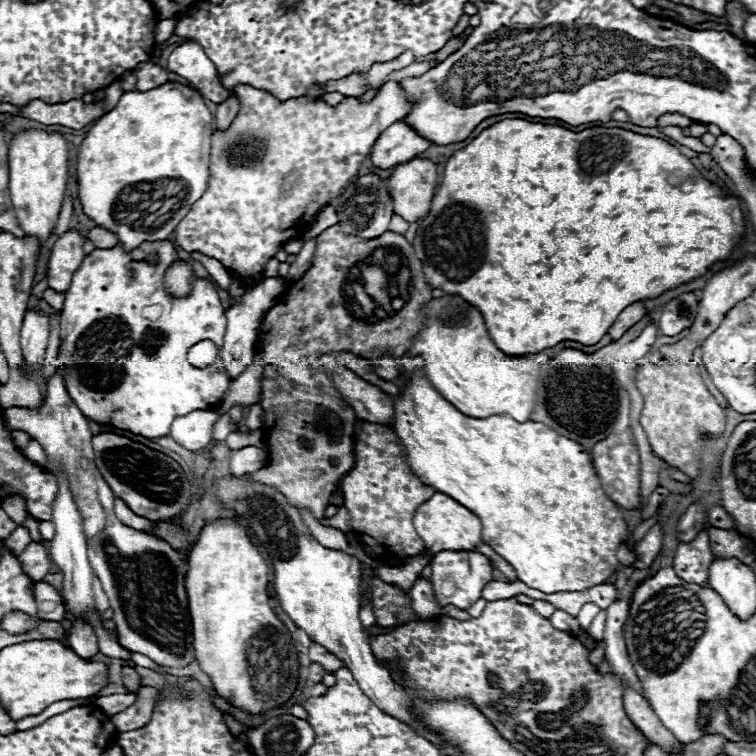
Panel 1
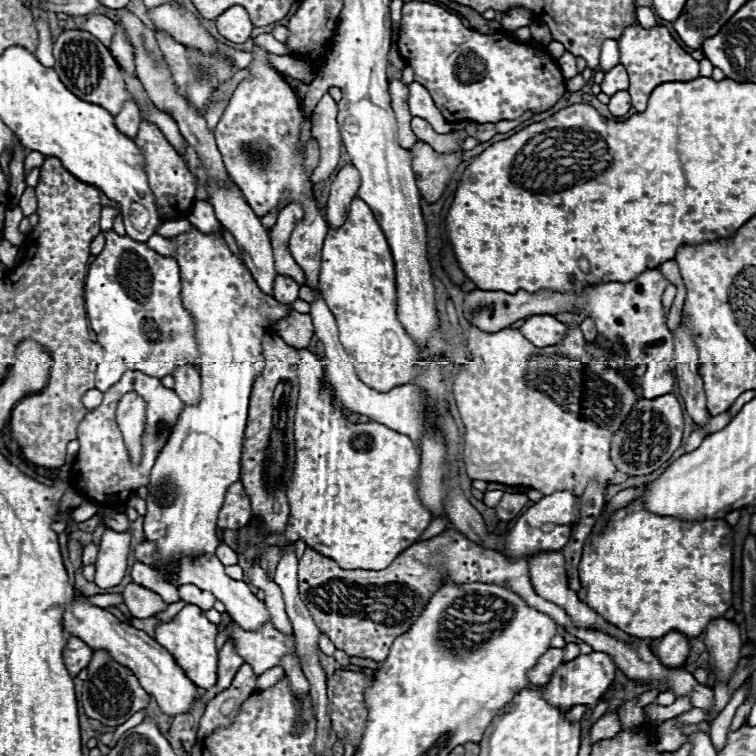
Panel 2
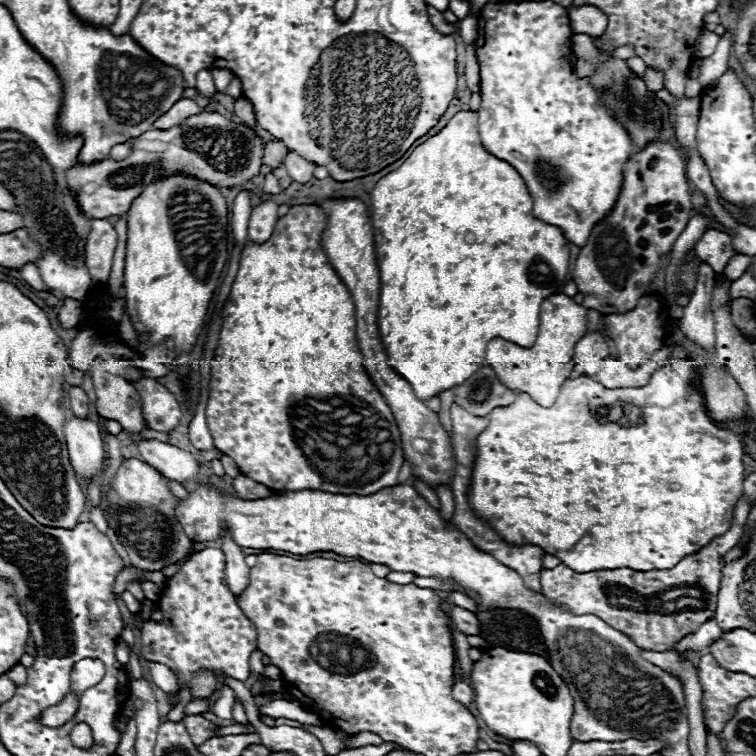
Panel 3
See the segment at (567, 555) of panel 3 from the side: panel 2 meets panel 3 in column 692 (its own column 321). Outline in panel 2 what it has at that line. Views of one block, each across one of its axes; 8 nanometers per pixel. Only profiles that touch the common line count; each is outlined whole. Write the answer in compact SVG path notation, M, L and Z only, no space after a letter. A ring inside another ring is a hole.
M294 348L300 354L298 362L298 408L294 420L296 438L296 464L294 476L286 490L290 502L288 528L282 536L268 536L268 544L286 546L296 540L304 540L316 552L332 558L344 570L384 570L388 568L408 546L420 540L420 534L432 522L432 512L418 498L418 466L420 454L412 440L396 430L378 422L350 424L342 414L338 400L332 396L326 380L324 366L316 355L308 350Z

